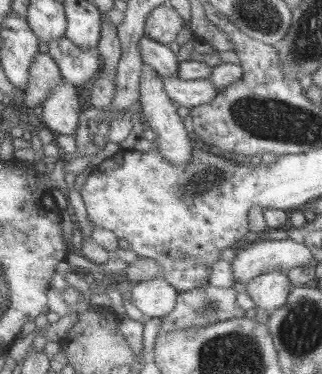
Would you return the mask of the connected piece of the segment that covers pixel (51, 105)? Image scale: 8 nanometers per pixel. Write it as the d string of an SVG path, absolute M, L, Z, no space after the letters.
M65 81L42 105L42 125L56 134L74 135L81 122L76 85Z

